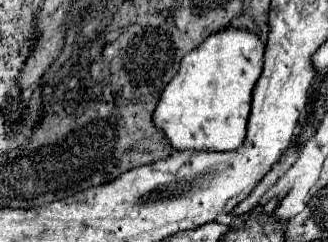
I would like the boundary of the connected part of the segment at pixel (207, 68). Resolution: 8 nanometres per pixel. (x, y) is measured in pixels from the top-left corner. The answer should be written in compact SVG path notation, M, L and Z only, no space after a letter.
M227 27L201 43L181 61L177 75L163 89L153 123L161 127L173 149L207 149L207 151L233 151L243 145L247 135L247 119L251 113L251 93L263 71L263 43L253 29Z

